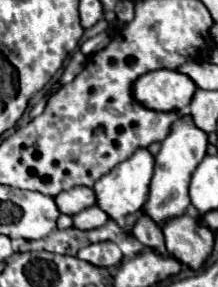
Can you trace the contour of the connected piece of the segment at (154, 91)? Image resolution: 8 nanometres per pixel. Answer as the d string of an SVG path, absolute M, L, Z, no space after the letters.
M158 69L138 77L132 85L134 99L152 111L180 111L192 101L196 85L190 77L170 71Z

